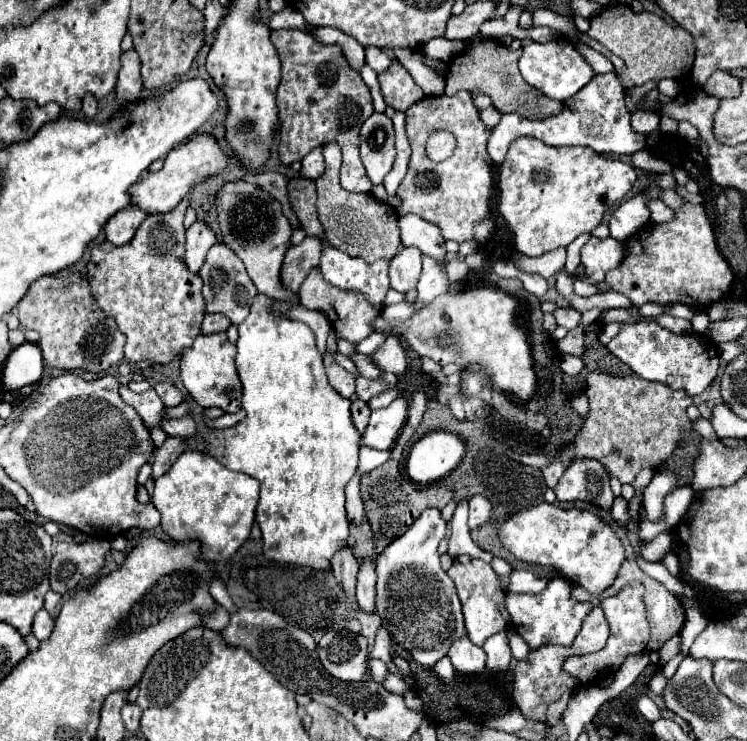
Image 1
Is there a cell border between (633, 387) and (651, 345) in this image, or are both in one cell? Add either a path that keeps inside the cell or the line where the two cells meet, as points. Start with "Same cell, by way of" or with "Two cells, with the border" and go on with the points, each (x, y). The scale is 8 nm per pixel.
Two cells, with the border (633, 374), (636, 374), (639, 378), (647, 379), (651, 382), (655, 381), (664, 383), (664, 385), (668, 385), (668, 387), (671, 387), (675, 390)

